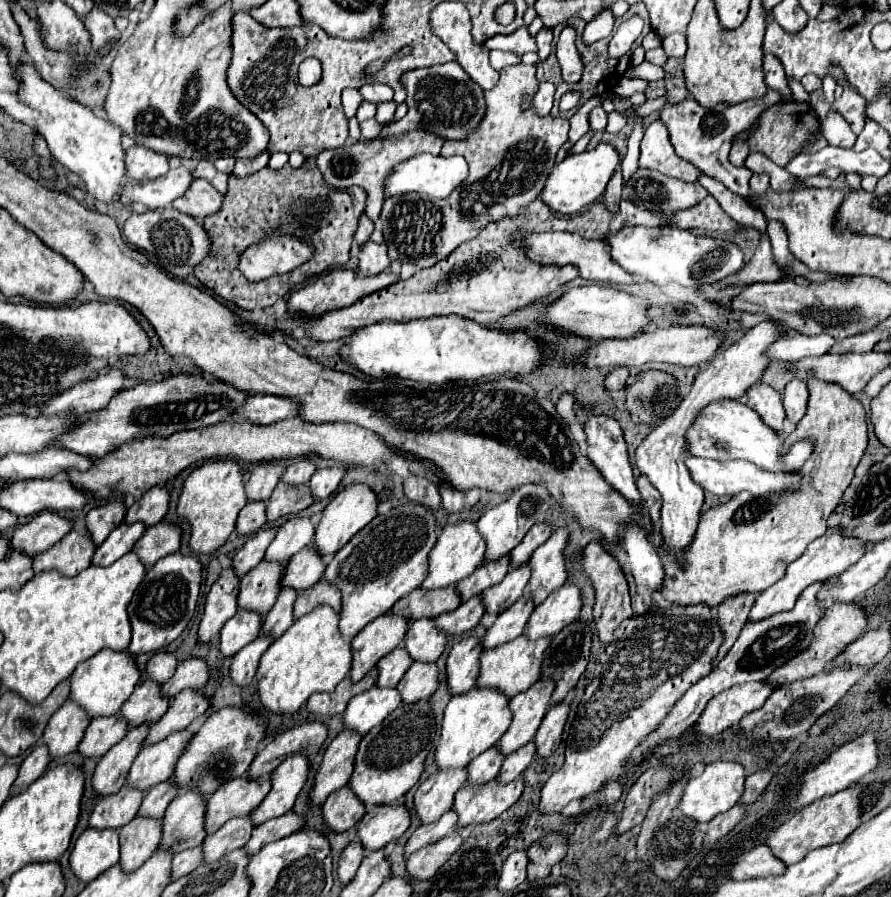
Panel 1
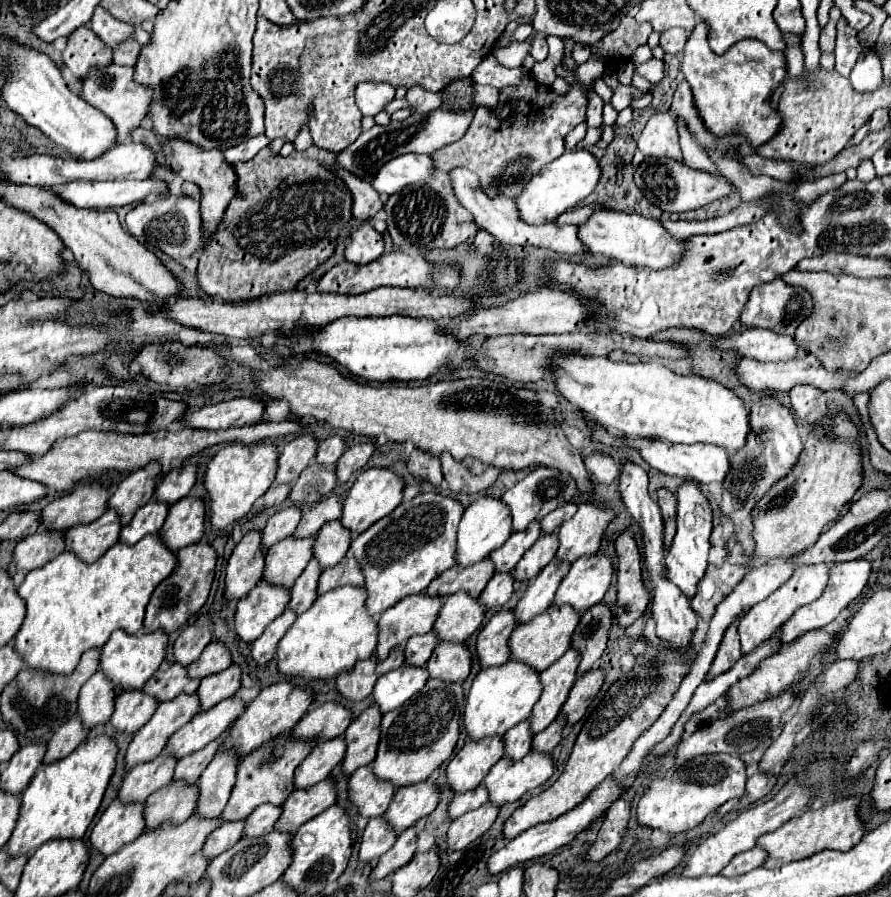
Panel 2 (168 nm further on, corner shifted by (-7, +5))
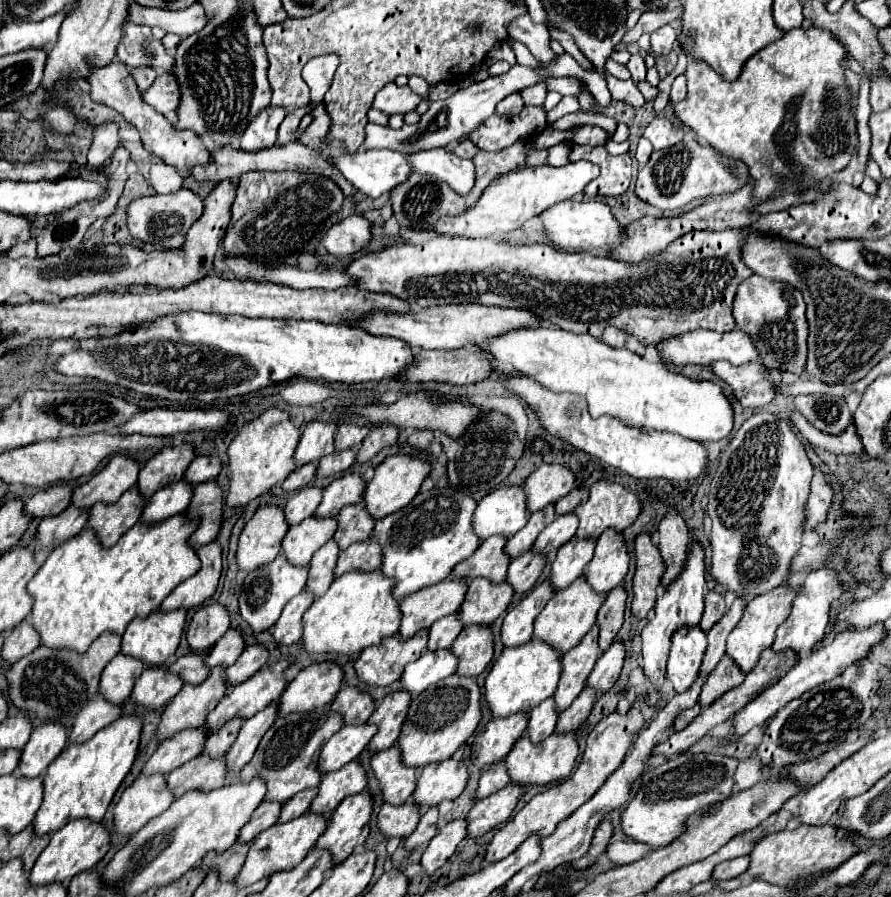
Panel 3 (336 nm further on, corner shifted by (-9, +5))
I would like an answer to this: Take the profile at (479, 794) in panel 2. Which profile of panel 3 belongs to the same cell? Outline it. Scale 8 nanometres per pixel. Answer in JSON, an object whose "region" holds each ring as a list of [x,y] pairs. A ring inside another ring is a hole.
{"region":[[[503,761],[491,765],[489,769],[485,769],[481,773],[481,779],[479,779],[479,787],[475,791],[475,801],[479,799],[485,799],[493,793],[497,793],[499,789],[503,789],[507,785],[507,773],[503,773]]]}

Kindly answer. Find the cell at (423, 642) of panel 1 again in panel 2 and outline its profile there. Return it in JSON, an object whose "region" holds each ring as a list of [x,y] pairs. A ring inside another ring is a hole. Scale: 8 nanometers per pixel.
{"region":[[[453,593],[445,599],[433,629],[441,641],[463,643],[481,627],[485,613],[485,607],[475,597],[469,597],[469,593]]]}

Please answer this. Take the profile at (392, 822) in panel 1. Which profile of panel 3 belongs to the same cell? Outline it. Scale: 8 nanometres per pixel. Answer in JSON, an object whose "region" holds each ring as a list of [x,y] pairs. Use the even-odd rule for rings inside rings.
{"region":[[[447,759],[439,765],[423,767],[417,787],[411,795],[413,803],[419,805],[419,811],[427,811],[447,799],[455,799],[467,785],[467,769],[461,761]]]}

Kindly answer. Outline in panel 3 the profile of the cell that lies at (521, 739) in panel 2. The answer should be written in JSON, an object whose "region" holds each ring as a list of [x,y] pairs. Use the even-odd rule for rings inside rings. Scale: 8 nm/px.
{"region":[[[553,697],[543,701],[543,705],[537,705],[529,713],[529,723],[527,723],[527,737],[531,739],[533,745],[539,745],[545,737],[549,737],[555,731],[555,721],[559,713],[555,711]]]}

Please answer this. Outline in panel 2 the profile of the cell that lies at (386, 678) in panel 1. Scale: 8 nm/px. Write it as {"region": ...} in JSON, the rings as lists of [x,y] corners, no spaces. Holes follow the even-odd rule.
{"region":[[[429,631],[425,635],[415,635],[407,641],[405,647],[405,663],[407,665],[425,665],[437,647],[437,633]]]}

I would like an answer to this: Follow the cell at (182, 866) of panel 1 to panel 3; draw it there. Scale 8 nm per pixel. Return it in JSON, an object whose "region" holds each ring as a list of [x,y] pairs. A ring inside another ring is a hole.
{"region":[[[263,801],[253,817],[249,819],[249,823],[239,831],[239,837],[237,837],[237,843],[249,843],[253,841],[255,835],[259,835],[263,829],[269,829],[271,825],[275,825],[275,817],[279,815],[279,809],[281,809],[283,803],[277,803],[277,801]]]}

